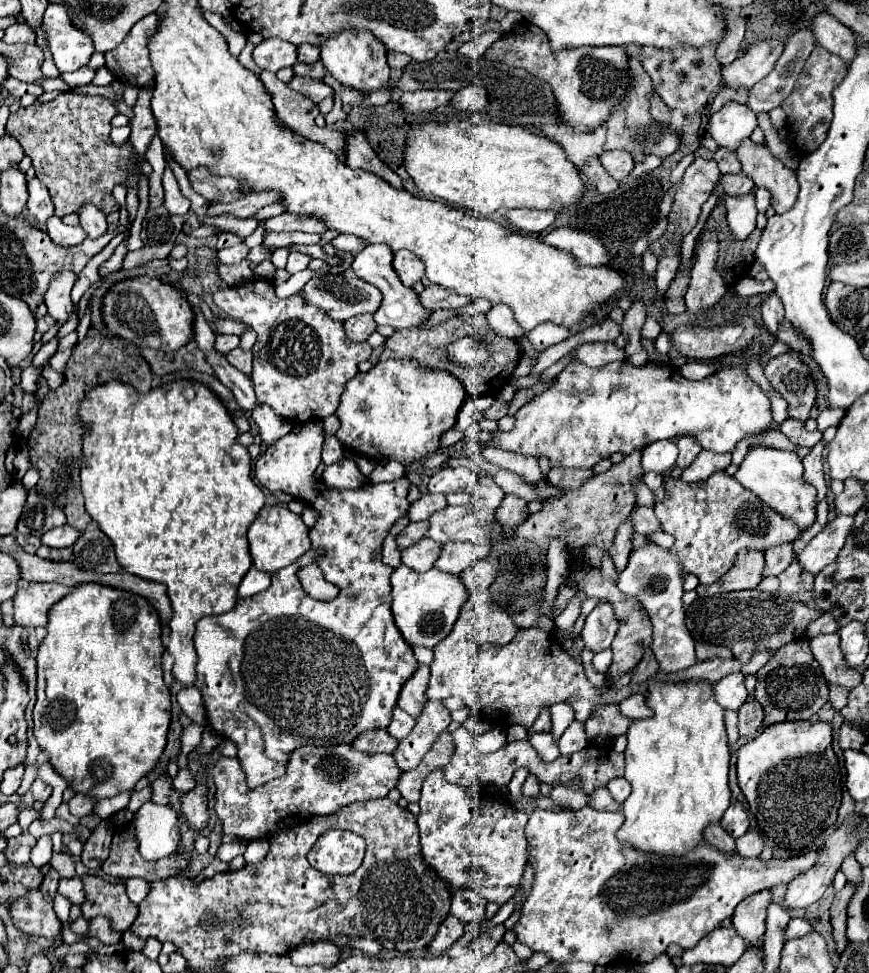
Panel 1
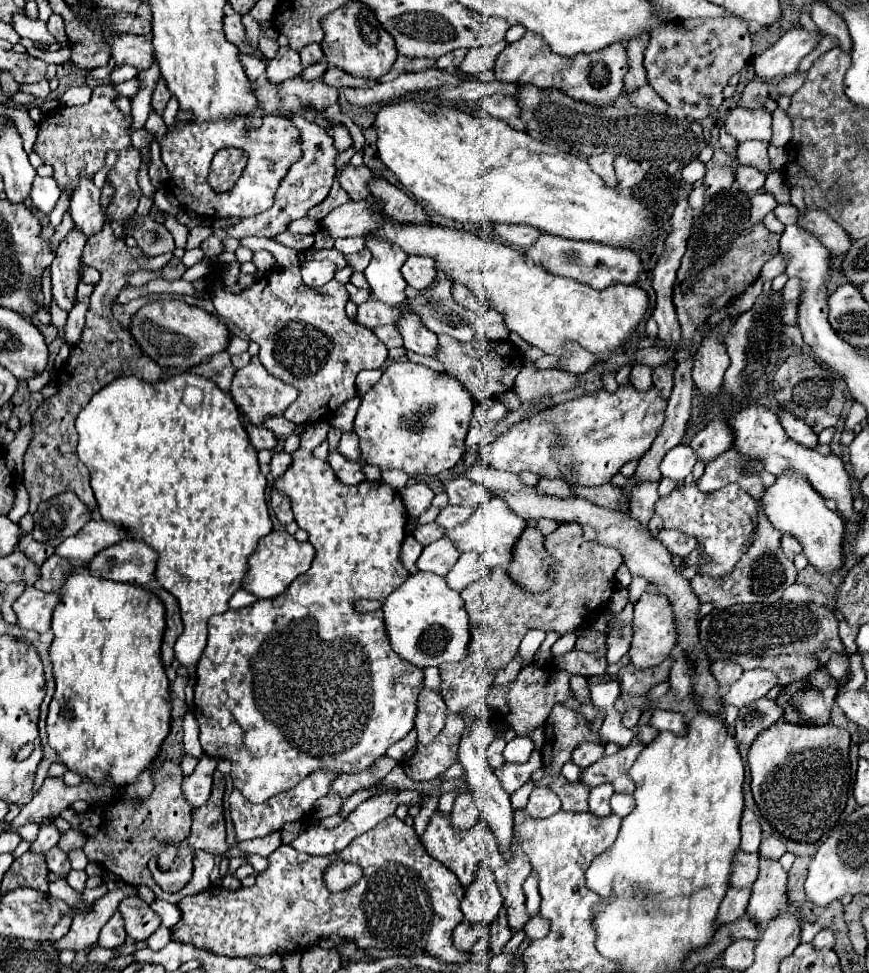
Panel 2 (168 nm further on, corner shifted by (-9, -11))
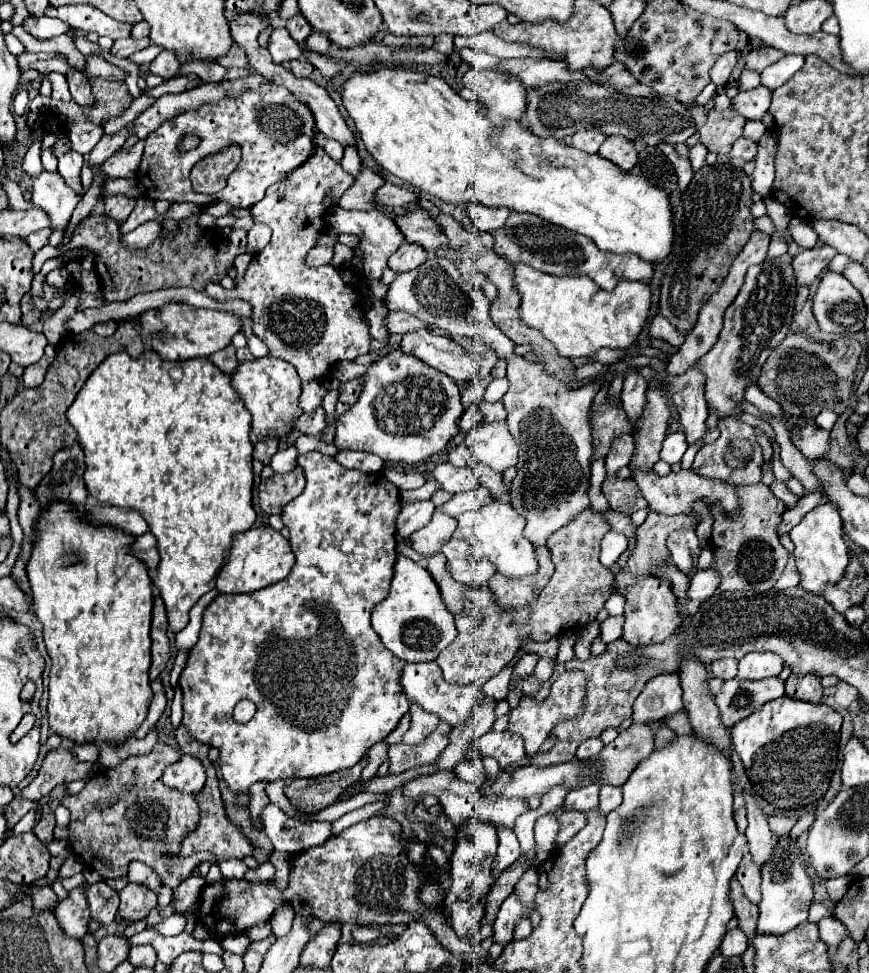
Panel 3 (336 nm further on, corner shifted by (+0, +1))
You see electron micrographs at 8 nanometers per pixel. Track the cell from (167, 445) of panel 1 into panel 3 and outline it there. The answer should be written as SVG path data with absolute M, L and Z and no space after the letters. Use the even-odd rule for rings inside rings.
M149 349L139 359L131 359L127 353L109 355L85 381L77 399L67 409L67 419L73 425L73 429L77 431L77 441L83 449L83 455L85 455L85 485L87 485L89 495L95 497L99 503L129 507L129 509L139 511L145 517L145 521L149 523L149 531L157 537L157 549L159 549L159 555L161 555L161 563L157 565L157 575L155 575L153 583L161 591L161 597L165 601L171 631L179 633L181 629L185 629L185 625L189 621L191 607L207 591L215 589L217 573L223 567L223 563L227 561L227 555L229 555L229 549L231 549L231 537L239 531L247 531L249 527L253 527L253 523L257 519L257 513L255 513L253 503L251 503L251 493L253 493L253 457L251 457L253 443L249 439L249 429L251 429L249 411L245 409L243 401L239 399L239 395L231 387L231 377L221 373L209 359L187 359L187 361L179 361L179 363L167 363L155 351ZM171 367L181 367L183 369L185 375L183 375L181 381L173 381L169 377Z

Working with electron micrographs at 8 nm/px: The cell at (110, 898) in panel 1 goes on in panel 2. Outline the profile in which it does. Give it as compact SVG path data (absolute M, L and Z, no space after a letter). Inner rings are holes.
M126 897L118 911L124 917L126 933L136 941L148 939L160 927L160 917L140 897Z

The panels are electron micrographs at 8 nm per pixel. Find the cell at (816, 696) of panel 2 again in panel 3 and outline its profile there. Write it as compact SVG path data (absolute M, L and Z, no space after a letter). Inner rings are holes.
M805 675L805 677L793 677L785 681L785 695L799 699L799 701L809 701L809 703L819 703L821 701L821 677L819 675Z

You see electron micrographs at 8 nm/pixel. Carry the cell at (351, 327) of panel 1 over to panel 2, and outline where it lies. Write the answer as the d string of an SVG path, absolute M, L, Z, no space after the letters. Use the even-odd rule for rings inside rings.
M396 325L378 327L378 329L374 329L374 335L376 335L388 349L392 349L392 347L402 347L402 335L400 335L400 331L398 331Z

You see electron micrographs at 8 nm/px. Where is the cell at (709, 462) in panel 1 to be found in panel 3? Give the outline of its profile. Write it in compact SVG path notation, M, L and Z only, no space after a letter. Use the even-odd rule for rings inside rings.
M725 417L719 421L717 425L719 429L719 439L711 445L703 445L693 461L693 471L709 477L709 479L725 479L725 481L733 481L733 485L757 485L761 483L761 463L763 463L763 455L761 455L761 447L755 439L753 427L747 425L745 421L737 419L737 417Z

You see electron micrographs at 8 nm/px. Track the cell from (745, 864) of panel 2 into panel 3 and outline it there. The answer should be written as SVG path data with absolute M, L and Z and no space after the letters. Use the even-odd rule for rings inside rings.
M745 853L739 867L737 867L737 873L735 873L737 881L741 883L745 895L749 897L749 901L753 903L759 903L761 899L761 891L759 891L759 885L761 885L761 871L759 867L753 863L751 855Z

